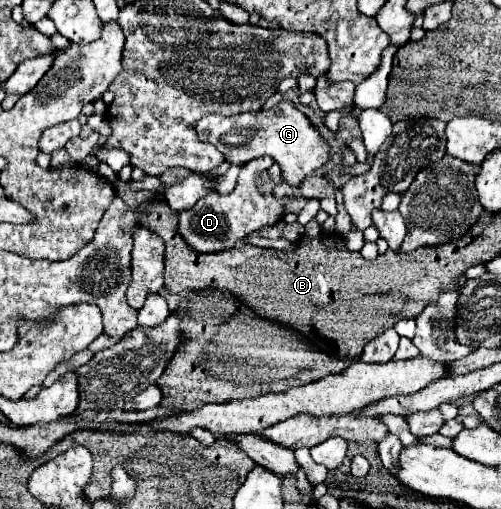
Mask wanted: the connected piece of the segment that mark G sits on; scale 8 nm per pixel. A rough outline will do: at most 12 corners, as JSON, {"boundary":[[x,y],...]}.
{"boundary":[[290,102],[196,122],[230,164],[270,156],[298,186],[334,152]]}

